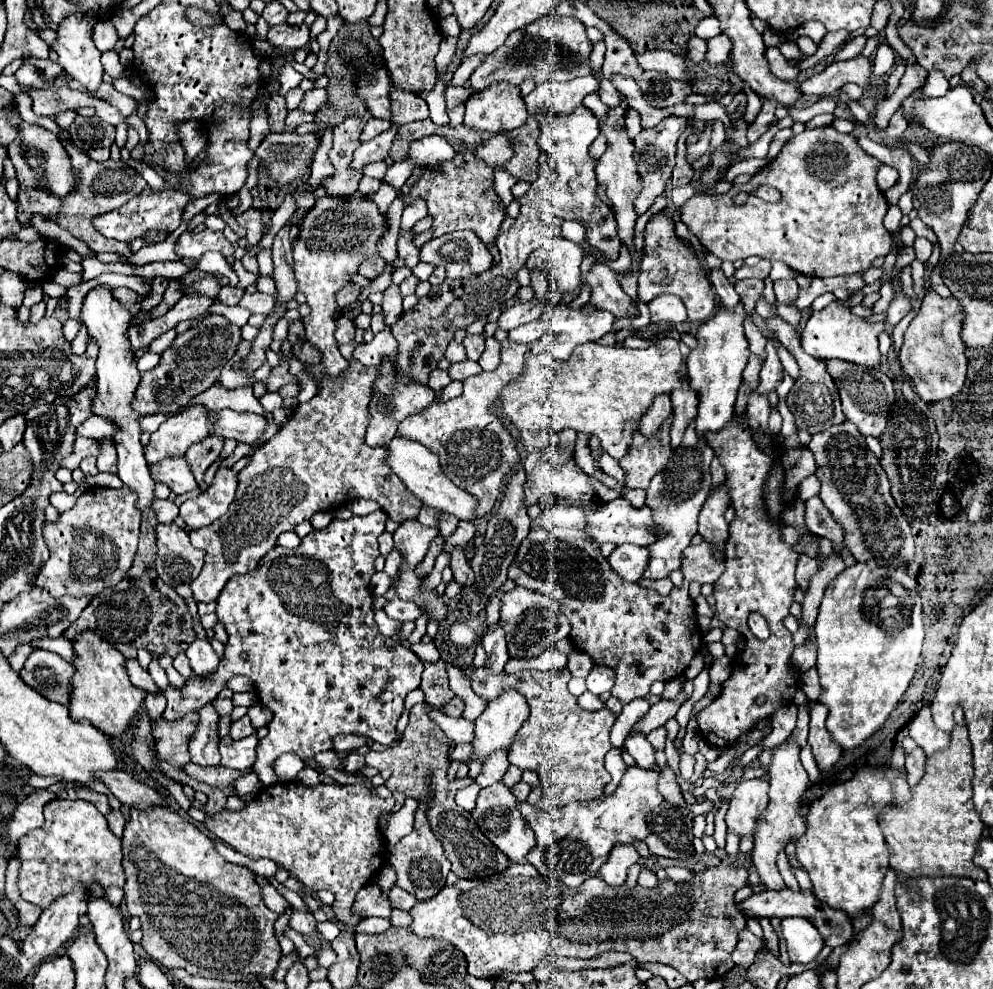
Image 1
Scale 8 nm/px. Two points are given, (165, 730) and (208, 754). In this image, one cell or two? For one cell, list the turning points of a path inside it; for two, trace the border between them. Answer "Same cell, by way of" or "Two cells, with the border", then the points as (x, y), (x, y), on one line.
Two cells, with the border (191, 762), (189, 742), (192, 738), (192, 735), (196, 732), (199, 723), (198, 712)

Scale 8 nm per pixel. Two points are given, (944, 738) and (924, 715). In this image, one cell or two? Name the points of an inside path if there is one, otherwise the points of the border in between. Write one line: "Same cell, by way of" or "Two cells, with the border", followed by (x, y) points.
Same cell, by way of (934, 743)

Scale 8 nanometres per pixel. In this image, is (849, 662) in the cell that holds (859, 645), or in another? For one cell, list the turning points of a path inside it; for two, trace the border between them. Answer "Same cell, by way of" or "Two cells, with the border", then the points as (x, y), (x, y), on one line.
Same cell, by way of (850, 653)

